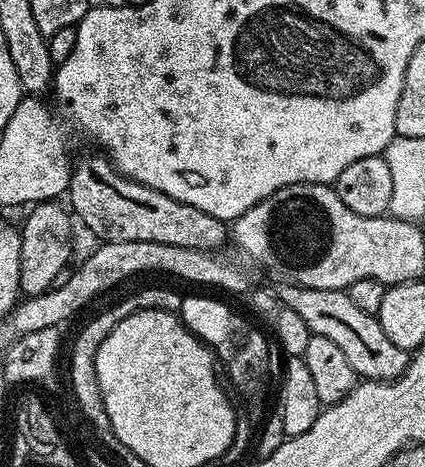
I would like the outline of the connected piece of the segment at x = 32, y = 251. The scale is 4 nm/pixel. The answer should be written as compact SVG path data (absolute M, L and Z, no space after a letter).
M57 200L34 204L28 209L28 212L29 217L26 218L25 224L20 225L19 282L25 296L38 296L54 287L62 273L70 267L69 255L73 252L73 224L75 225L75 220L70 209Z

